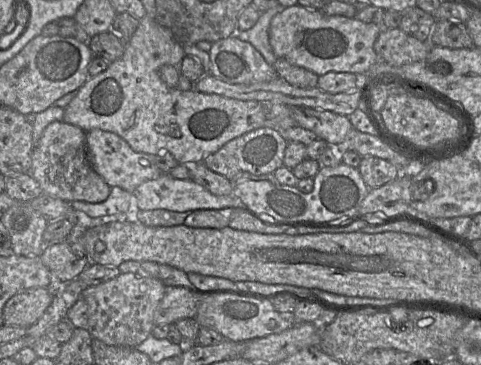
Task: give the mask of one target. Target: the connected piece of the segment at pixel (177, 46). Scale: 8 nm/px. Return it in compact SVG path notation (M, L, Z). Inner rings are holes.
M146 15L144 18L139 19L139 25L134 34L128 39L126 49L123 55L116 61L109 64L108 68L102 73L89 77L85 84L78 90L77 95L65 107L63 121L68 124L79 127L85 132L93 129L100 129L108 132L115 133L123 138L135 152L157 155L160 153L171 153L173 157L180 164L197 164L217 152L226 143L237 138L247 132L266 126L265 107L257 101L242 101L237 99L226 98L217 94L205 94L195 89L189 91L180 90L178 87L168 86L160 77L160 68L163 65L179 66L183 58L186 56L183 46L174 37L173 33L166 27L160 25L153 16Z

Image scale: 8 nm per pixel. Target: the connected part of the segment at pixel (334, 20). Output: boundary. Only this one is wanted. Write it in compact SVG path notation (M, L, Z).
M299 4L284 8L271 20L269 42L276 58L305 68L318 76L328 72L349 72L365 76L379 60L374 43L382 26L355 18L327 15L322 10Z

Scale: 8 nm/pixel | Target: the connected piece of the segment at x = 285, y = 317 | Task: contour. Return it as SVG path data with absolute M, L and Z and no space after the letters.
M227 292L205 293L194 319L200 327L212 328L225 340L234 342L246 342L280 333L296 324L294 313L277 311L272 300Z

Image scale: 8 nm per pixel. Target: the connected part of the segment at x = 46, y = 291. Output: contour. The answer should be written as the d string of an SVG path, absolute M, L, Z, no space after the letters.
M54 287L30 288L12 296L4 307L4 325L30 327L43 316L54 298Z

